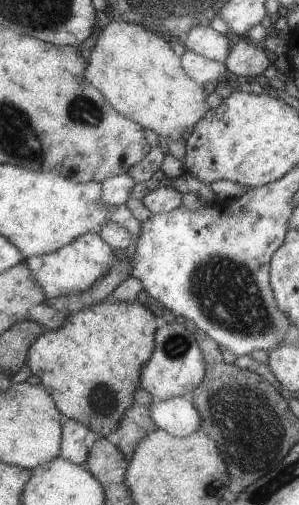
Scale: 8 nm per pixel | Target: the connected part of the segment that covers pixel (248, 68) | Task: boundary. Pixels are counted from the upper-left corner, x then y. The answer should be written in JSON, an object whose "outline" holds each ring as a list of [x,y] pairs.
{"outline":[[[233,38],[230,51],[223,64],[227,71],[243,78],[257,77],[271,63],[272,56],[265,48],[260,48],[245,42],[240,38]]]}

